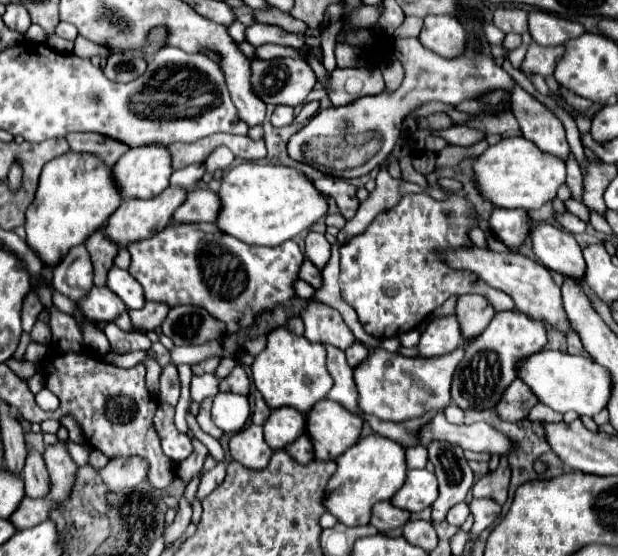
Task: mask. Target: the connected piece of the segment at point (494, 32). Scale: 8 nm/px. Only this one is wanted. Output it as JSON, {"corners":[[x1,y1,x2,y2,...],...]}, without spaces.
{"corners":[[480,21,480,25,482,25,482,29,484,29,484,33,486,33,486,39,488,39,490,45,502,45,502,41,504,41,506,35,504,35,500,29,496,29,492,23,484,25,484,21]]}

